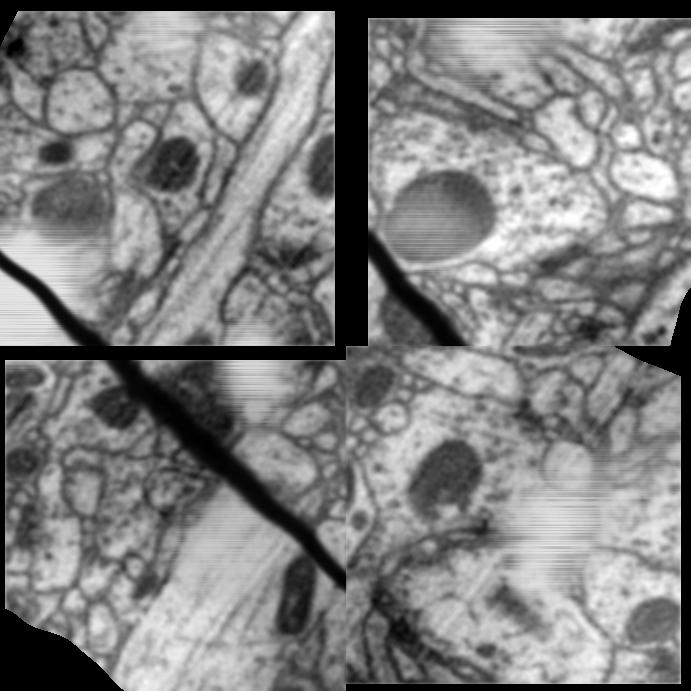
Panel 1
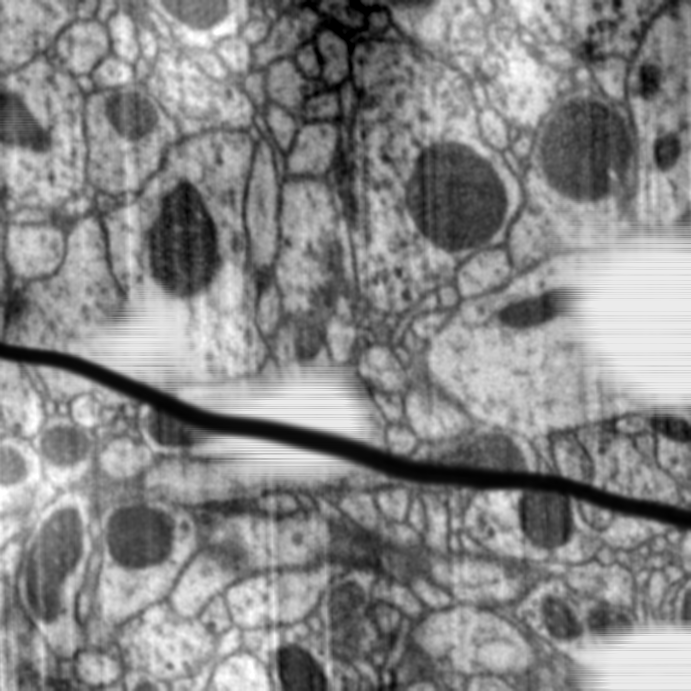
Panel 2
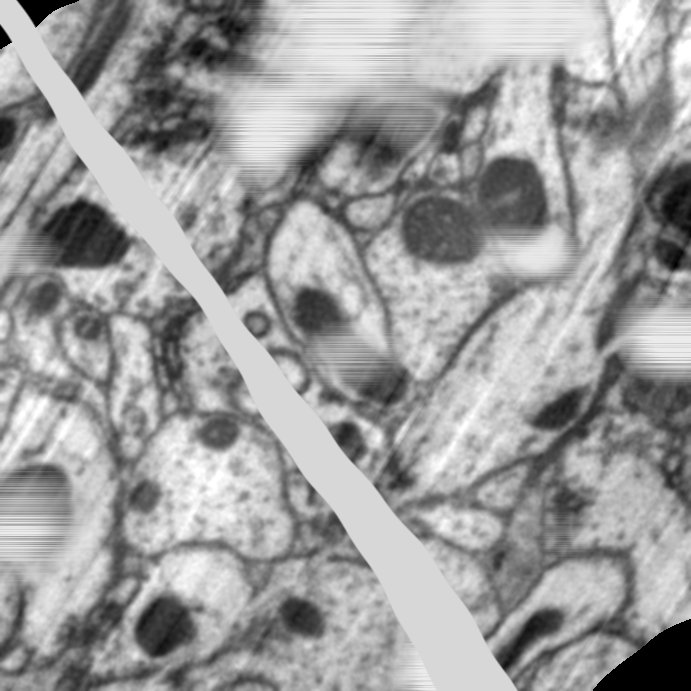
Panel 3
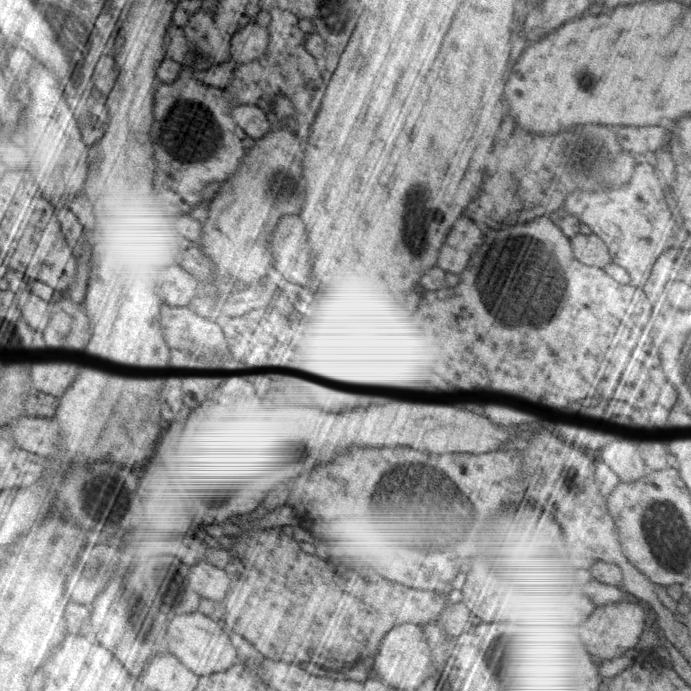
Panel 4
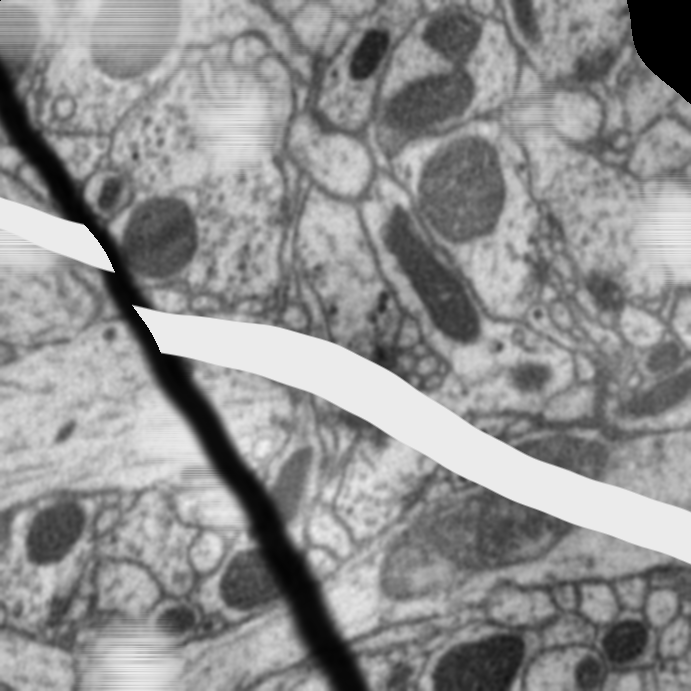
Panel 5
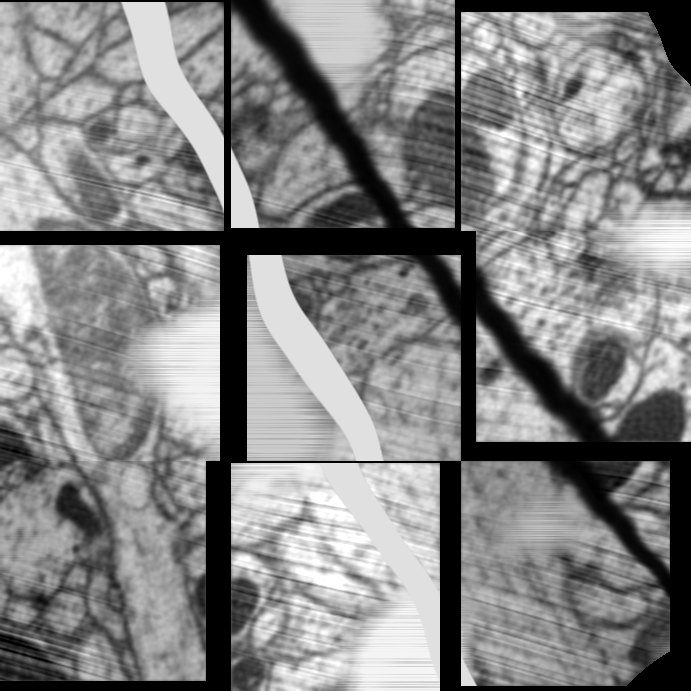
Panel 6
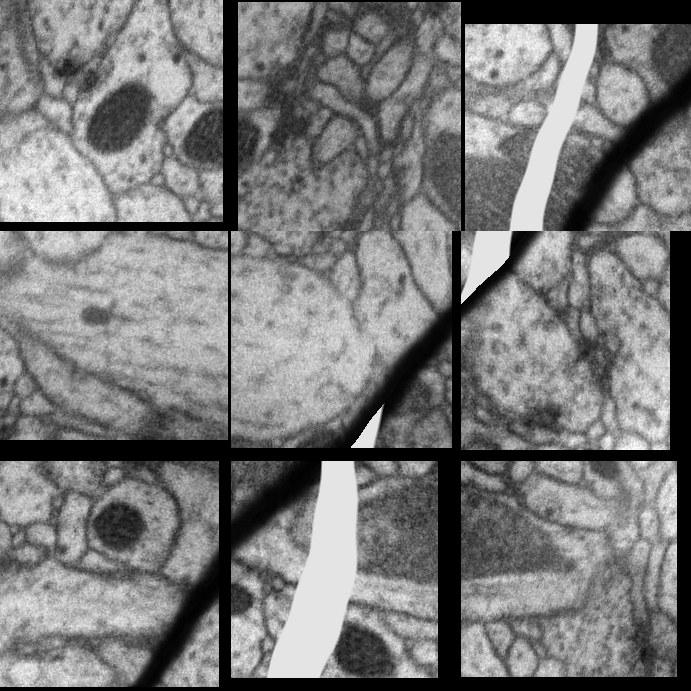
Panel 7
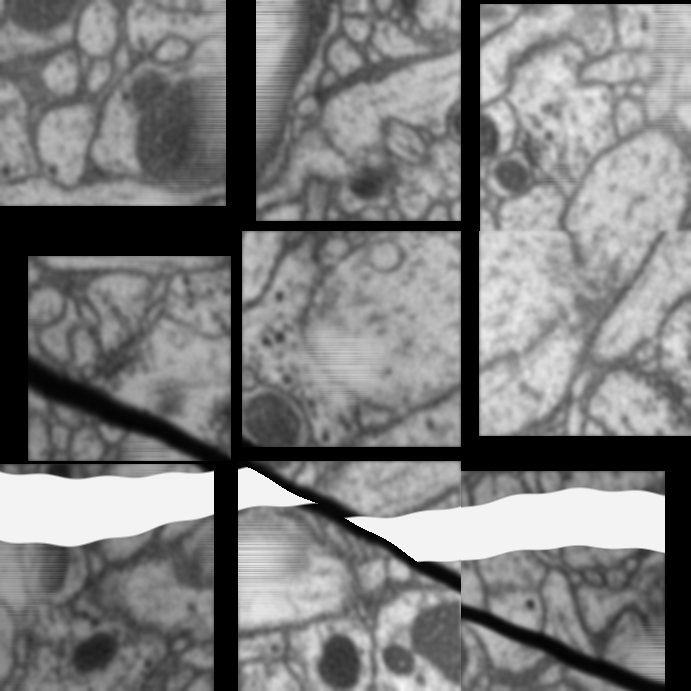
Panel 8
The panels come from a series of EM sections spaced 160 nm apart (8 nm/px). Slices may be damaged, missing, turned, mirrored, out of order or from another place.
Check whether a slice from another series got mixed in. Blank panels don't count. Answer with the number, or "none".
3

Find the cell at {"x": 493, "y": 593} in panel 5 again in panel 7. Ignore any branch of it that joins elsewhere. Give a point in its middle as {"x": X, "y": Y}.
{"x": 470, "y": 654}

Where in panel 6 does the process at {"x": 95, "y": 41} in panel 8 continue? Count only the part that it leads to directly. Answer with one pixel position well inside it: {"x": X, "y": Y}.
{"x": 533, "y": 25}

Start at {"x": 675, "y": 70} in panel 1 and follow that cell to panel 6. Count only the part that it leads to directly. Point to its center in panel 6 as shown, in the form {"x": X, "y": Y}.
{"x": 586, "y": 208}

